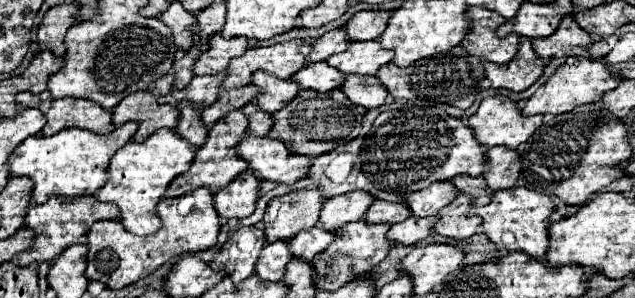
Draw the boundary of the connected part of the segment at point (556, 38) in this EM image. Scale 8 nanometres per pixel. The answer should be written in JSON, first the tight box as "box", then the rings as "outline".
{"box":[532,16,592,58],"outline":[[[564,16],[560,26],[556,28],[554,34],[546,36],[546,38],[532,38],[532,48],[538,56],[542,58],[552,58],[552,56],[558,56],[566,50],[570,50],[572,46],[588,46],[592,44],[590,36],[586,30],[582,30],[574,18],[570,16]]]}

